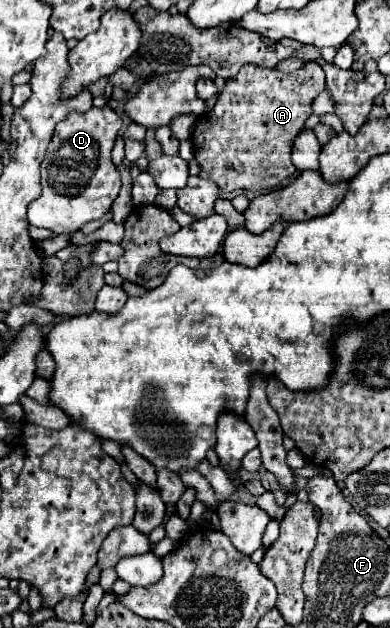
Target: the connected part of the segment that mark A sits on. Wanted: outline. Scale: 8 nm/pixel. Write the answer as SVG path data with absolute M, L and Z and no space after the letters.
M308 61L294 73L280 73L278 69L262 69L256 65L244 65L240 73L226 81L224 91L218 95L218 103L214 109L204 113L196 123L192 133L192 143L196 151L196 159L202 167L200 177L216 181L222 191L262 191L262 189L278 189L290 183L296 173L296 167L290 159L292 141L304 129L304 121L308 119L310 103L324 91L324 71L318 63Z

